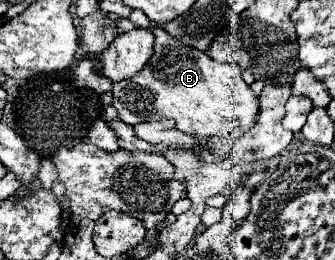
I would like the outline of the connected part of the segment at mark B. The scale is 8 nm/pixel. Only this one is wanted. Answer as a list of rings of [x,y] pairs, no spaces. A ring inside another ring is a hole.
[[[160,26],[152,28],[156,34],[154,54],[146,68],[130,80],[118,80],[112,86],[114,102],[122,122],[134,126],[148,120],[172,118],[176,128],[196,138],[206,136],[242,136],[256,120],[258,98],[242,80],[242,70],[234,64],[214,62],[208,54],[182,44]],[[238,120],[238,126],[234,122]]]

